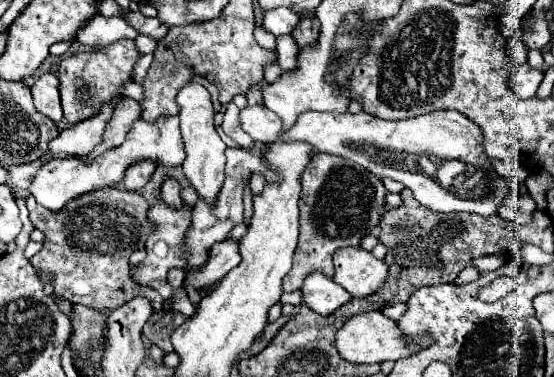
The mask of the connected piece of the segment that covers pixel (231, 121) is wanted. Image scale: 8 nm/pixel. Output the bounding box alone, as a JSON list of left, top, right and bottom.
[222,102,254,150]

